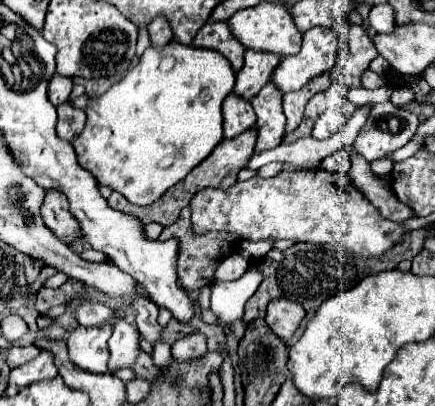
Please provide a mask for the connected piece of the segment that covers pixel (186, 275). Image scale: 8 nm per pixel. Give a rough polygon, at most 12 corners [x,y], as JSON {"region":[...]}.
{"region":[[190,207],[158,239],[178,239],[178,281],[210,285],[240,239],[192,231]]}

